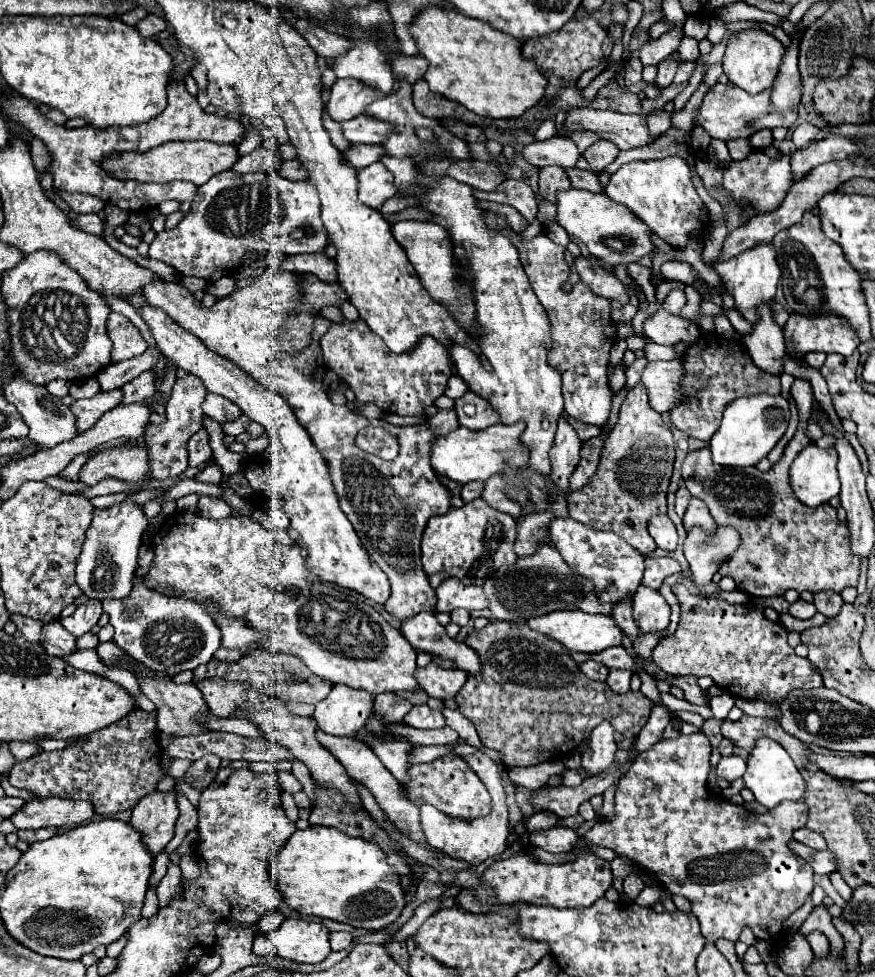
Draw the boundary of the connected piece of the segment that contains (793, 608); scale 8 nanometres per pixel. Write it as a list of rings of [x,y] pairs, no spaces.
[[[798,599],[796,603],[790,605],[788,613],[790,613],[792,617],[796,617],[796,619],[810,619],[810,617],[816,613],[816,607],[814,607],[812,603],[806,603],[806,601]]]

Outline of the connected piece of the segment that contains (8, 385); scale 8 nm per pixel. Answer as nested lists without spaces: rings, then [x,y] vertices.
[[[14,375],[10,381],[4,381],[4,397],[10,399],[12,405],[16,405],[18,413],[22,415],[24,423],[30,429],[28,437],[36,441],[40,447],[56,447],[58,443],[70,441],[80,433],[76,427],[76,417],[70,411],[70,407],[66,407],[60,397],[50,395],[42,385],[26,383],[22,377]]]

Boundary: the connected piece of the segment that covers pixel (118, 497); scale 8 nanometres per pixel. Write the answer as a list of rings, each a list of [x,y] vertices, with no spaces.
[[[124,492],[110,495],[102,495],[91,499],[91,503],[95,508],[105,509],[111,507],[116,503],[124,501],[127,496],[128,494]]]

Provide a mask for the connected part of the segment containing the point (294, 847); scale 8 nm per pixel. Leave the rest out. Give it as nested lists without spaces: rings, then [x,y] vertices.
[[[310,825],[294,835],[270,857],[270,875],[278,893],[294,911],[302,915],[328,917],[356,929],[378,931],[400,917],[404,891],[396,871],[386,863],[386,855],[376,843],[348,837],[346,833]]]

